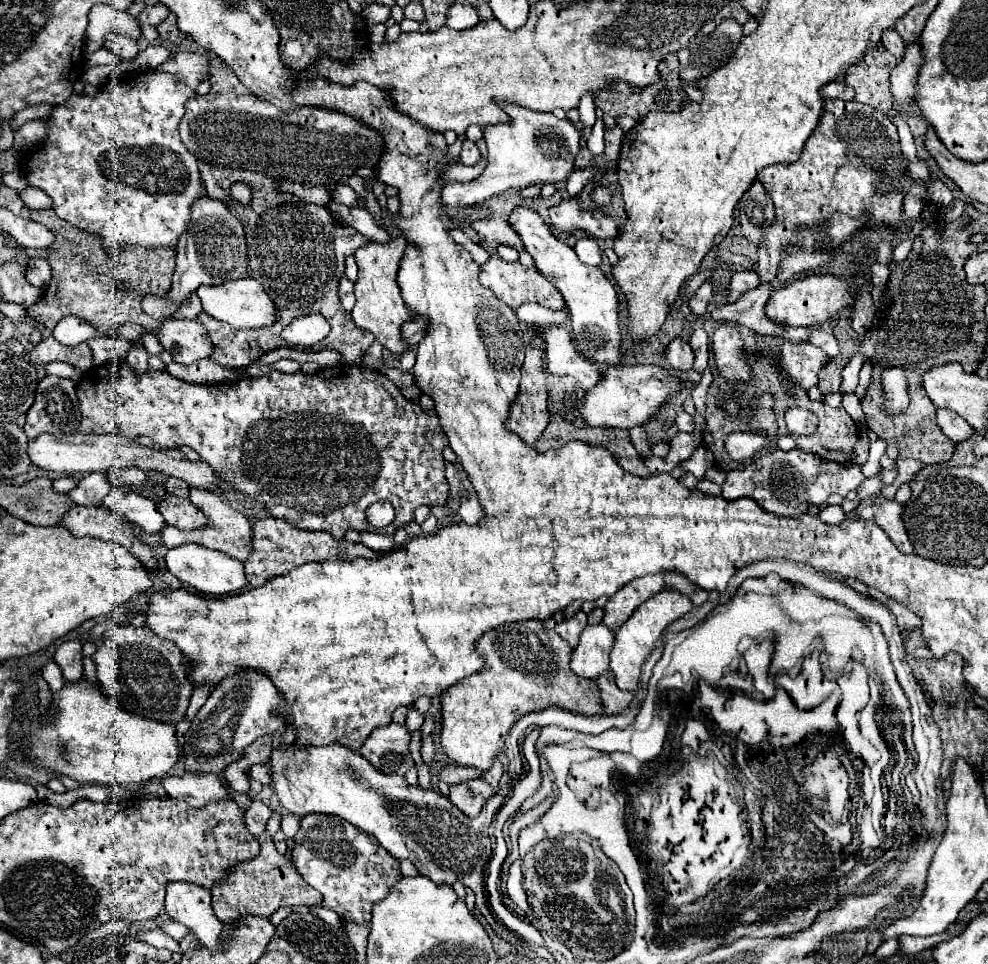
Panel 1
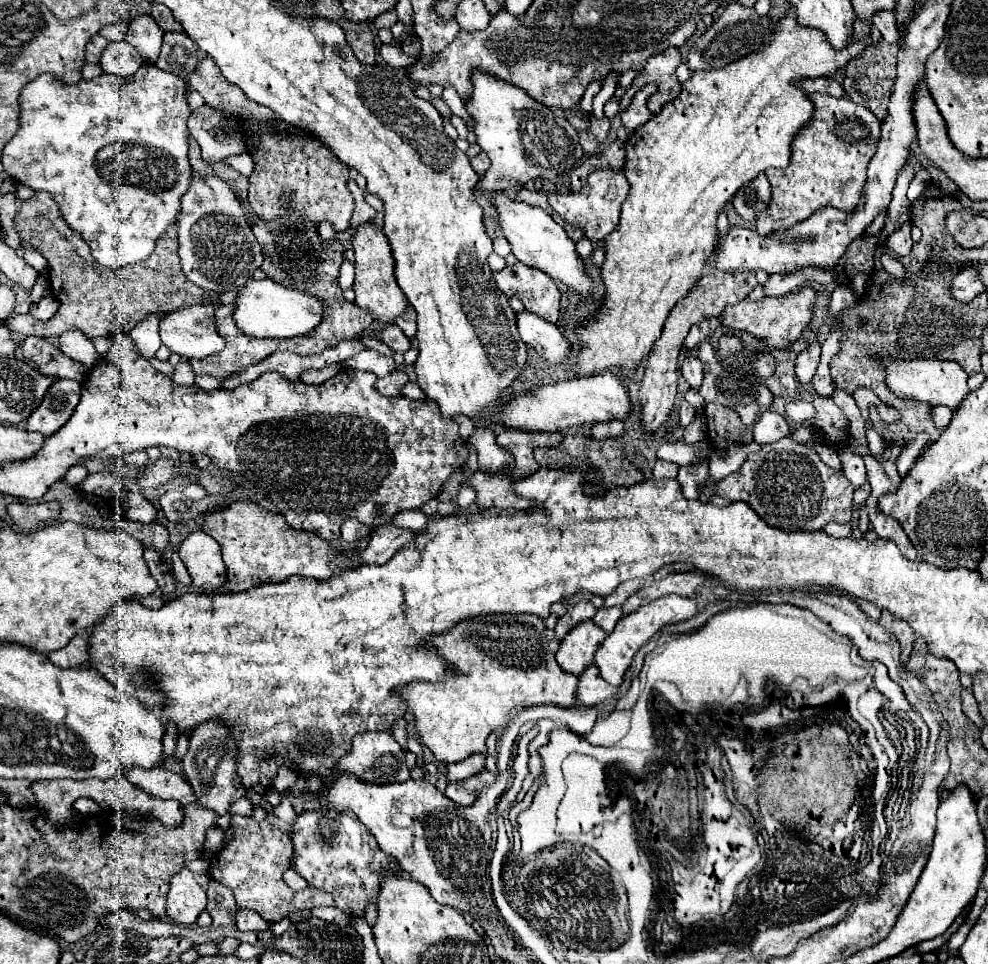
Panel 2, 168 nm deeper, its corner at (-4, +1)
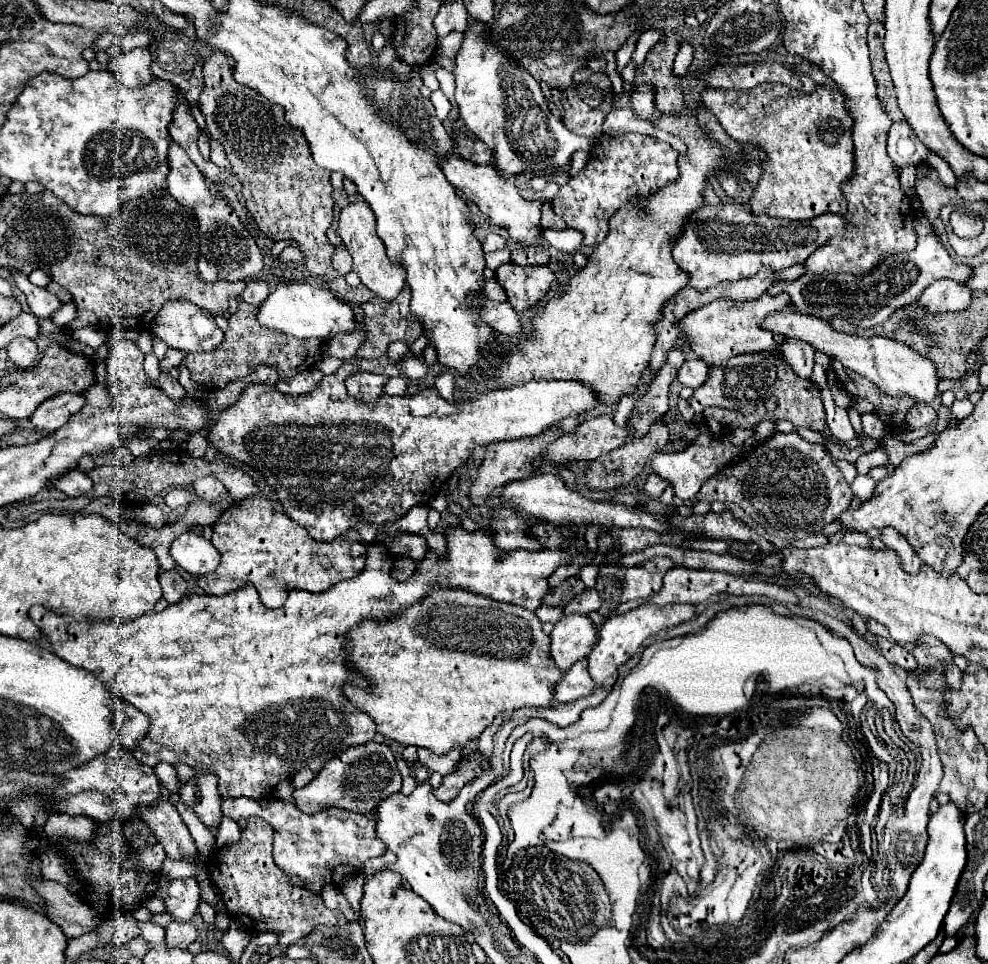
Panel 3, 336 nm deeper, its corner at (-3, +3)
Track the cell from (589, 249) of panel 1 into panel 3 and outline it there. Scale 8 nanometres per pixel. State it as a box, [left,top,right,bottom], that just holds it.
[543,229,583,253]

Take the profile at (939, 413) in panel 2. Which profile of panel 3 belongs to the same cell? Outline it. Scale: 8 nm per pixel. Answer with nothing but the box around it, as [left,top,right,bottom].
[907,403,937,429]

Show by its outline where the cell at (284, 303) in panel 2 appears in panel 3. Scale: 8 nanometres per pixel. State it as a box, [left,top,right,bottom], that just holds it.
[257,283,355,339]

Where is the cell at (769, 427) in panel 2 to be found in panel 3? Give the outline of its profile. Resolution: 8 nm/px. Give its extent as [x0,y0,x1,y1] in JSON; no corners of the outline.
[651,419,775,499]

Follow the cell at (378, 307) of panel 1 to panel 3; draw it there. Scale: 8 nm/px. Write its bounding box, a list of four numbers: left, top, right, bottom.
[339,201,405,301]

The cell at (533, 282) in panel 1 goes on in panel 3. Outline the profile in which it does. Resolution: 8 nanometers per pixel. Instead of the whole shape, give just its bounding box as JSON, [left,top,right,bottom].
[495,263,555,311]

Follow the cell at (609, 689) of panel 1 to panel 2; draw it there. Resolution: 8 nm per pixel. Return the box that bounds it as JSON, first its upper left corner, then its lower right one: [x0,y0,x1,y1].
[576,665,618,705]

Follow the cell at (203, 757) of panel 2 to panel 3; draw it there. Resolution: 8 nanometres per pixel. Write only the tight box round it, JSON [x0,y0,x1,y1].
[179,771,221,833]

